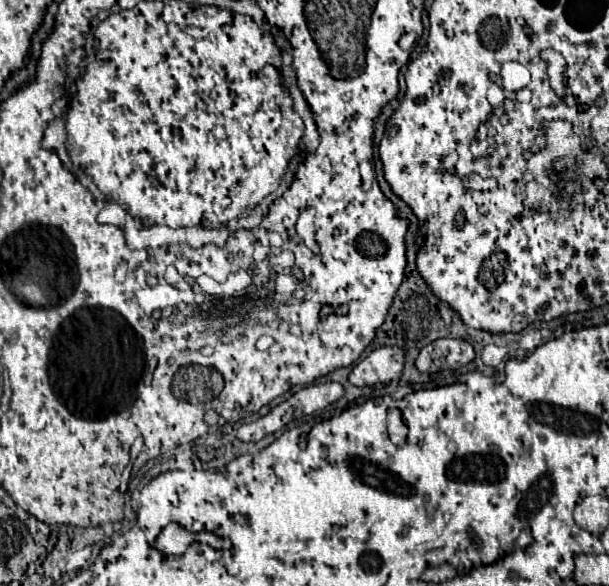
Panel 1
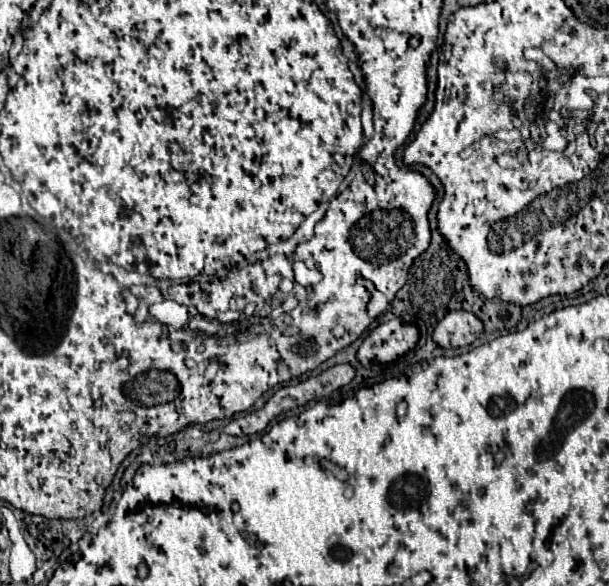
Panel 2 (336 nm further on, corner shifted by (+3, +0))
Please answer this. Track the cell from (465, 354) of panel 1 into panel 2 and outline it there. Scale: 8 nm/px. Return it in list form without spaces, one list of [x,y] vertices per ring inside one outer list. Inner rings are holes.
[[[454,310],[438,322],[432,338],[440,348],[462,348],[472,344],[482,334],[482,328],[482,322],[474,314]]]

